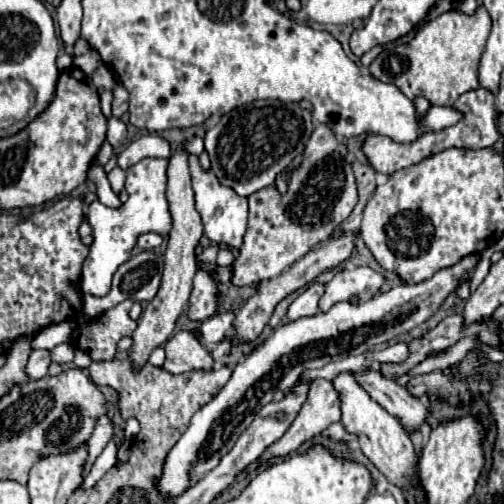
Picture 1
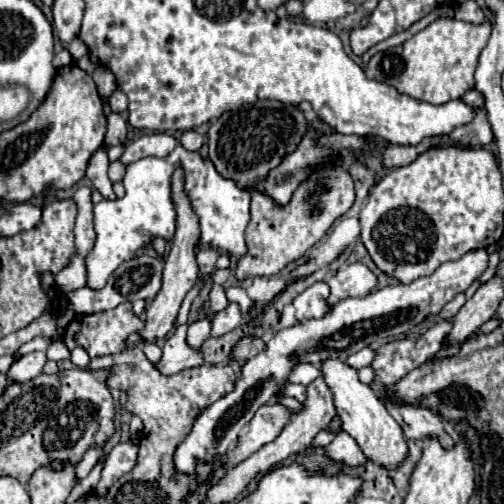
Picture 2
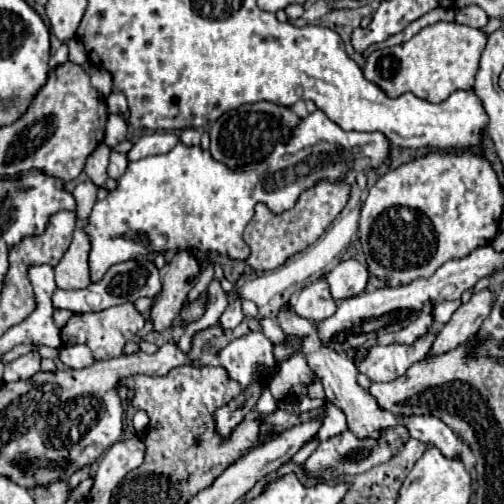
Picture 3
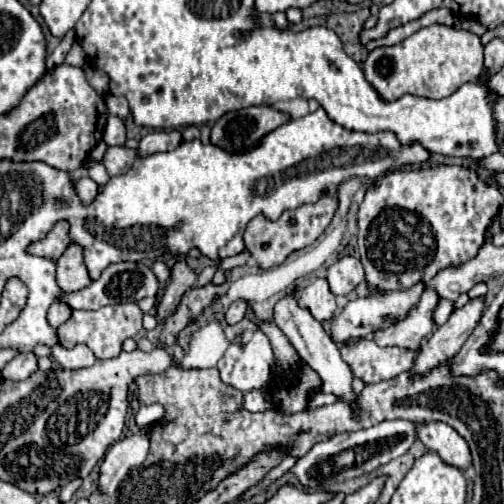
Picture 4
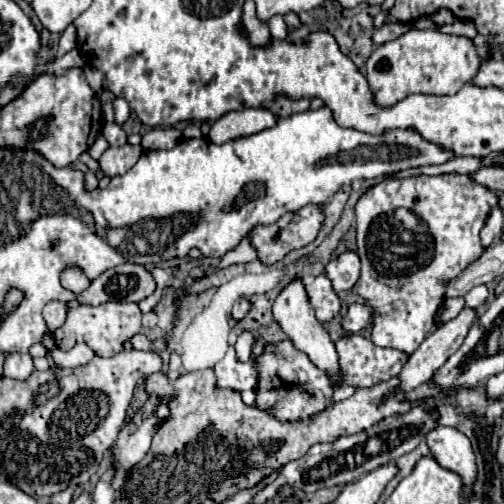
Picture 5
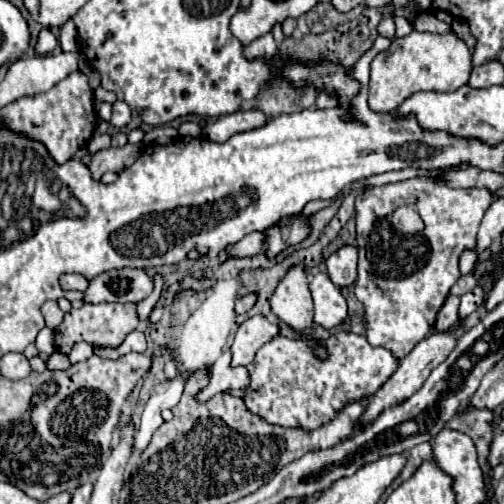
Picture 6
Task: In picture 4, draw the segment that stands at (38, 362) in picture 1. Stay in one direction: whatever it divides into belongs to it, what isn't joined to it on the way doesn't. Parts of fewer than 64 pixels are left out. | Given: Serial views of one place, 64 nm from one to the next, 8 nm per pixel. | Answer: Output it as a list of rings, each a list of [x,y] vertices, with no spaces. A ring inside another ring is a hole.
[[[26,352],[26,354],[18,354],[14,360],[10,360],[4,366],[2,376],[10,378],[10,380],[26,380],[36,370],[38,370],[38,358],[34,356],[34,352]]]

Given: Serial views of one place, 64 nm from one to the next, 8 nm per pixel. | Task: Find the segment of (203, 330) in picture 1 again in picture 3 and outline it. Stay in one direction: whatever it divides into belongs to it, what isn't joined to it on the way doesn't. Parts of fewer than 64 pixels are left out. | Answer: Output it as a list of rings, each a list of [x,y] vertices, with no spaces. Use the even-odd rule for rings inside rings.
[[[232,300],[232,302],[228,304],[228,308],[224,310],[224,314],[220,316],[218,324],[220,324],[224,330],[230,330],[230,328],[236,328],[240,322],[242,322],[242,308],[240,308],[240,300]]]

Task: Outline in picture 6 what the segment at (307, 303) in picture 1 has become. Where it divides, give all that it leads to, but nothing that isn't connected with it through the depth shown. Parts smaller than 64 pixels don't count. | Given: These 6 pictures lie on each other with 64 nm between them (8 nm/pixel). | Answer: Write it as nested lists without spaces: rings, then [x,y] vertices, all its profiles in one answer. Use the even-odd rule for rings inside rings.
[[[326,274],[310,278],[310,292],[314,300],[314,322],[324,328],[334,328],[348,316],[346,300],[342,292],[332,284]]]

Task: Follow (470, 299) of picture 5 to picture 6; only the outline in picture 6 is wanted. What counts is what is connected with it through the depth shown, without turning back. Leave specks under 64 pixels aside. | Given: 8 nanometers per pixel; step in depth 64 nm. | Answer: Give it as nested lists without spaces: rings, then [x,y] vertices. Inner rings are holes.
[[[477,286],[472,291],[460,297],[460,318],[465,318],[474,312],[485,302],[485,293],[481,287]]]

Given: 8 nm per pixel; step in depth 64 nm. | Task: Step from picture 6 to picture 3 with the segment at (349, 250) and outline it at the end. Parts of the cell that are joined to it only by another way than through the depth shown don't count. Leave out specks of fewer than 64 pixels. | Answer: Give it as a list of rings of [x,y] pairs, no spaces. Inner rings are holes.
[[[358,260],[340,262],[334,270],[326,274],[326,282],[330,284],[330,292],[334,300],[350,298],[350,294],[362,294],[370,280],[370,272]]]

